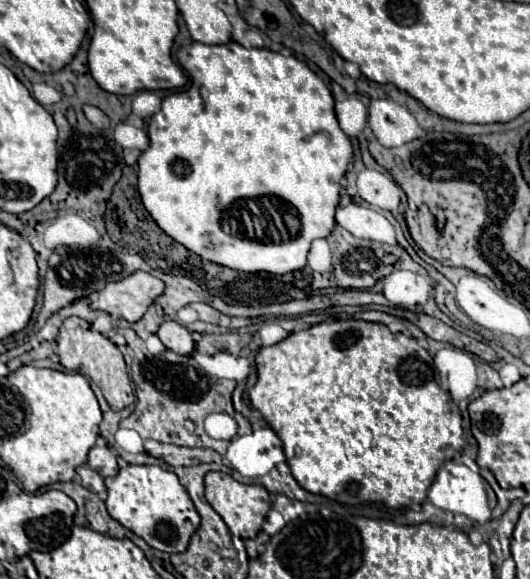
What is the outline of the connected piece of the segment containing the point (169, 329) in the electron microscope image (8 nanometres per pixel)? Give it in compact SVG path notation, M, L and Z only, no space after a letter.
M163 321L157 331L157 337L167 349L175 351L177 355L191 355L195 349L195 341L191 333L177 321Z

